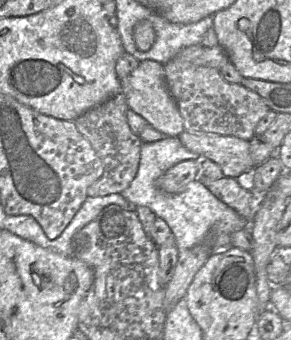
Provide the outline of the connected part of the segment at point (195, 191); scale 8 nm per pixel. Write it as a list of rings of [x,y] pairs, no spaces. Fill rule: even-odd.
[[[149,124],[139,134],[139,137],[141,139],[142,146],[137,174],[130,185],[120,194],[134,207],[148,207],[156,217],[162,218],[168,224],[175,237],[178,254],[203,242],[208,242],[211,246],[211,240],[213,237],[216,237],[217,234],[230,235],[233,232],[248,228],[248,222],[242,216],[217,199],[198,179],[191,181],[181,192],[177,194],[167,194],[159,190],[155,186],[155,181],[168,169],[183,161],[200,161],[201,156],[188,150],[179,140],[179,136],[166,137],[163,133],[155,130]]]

